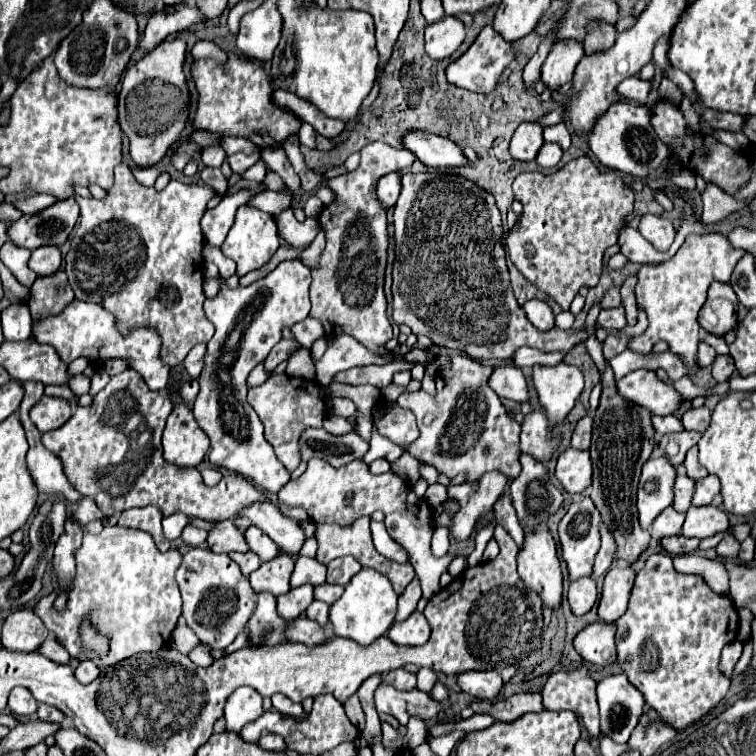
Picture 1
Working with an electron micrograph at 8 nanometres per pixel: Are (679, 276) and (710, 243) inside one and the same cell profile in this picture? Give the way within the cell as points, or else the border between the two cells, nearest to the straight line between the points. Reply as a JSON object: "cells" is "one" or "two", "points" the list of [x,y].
{"cells":"one","points":[[692,259]]}

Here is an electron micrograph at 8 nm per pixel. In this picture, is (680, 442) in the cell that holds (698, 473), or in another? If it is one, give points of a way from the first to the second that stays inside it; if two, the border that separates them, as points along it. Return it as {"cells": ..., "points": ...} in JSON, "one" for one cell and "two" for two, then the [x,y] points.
{"cells":"two","points":[[681,468],[684,464],[688,451],[692,447],[697,446]]}

